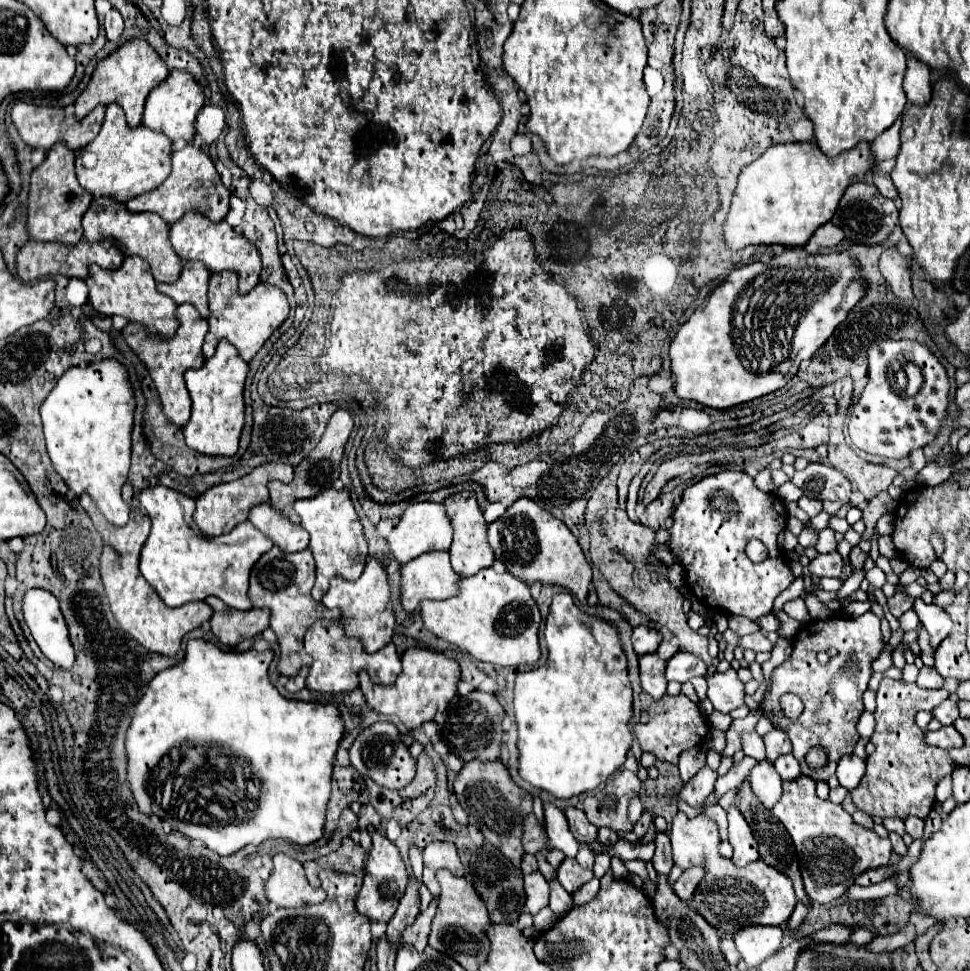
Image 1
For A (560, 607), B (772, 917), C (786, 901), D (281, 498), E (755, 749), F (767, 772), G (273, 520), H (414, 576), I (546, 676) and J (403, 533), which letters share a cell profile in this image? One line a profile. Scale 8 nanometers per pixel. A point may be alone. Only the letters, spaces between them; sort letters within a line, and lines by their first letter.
A I
B C
D
E
F
G
H
J

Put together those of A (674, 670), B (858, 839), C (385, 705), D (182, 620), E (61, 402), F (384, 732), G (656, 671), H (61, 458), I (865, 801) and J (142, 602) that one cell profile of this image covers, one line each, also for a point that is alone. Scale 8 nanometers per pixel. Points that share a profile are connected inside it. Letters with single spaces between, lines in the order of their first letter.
A
B
C
D J
E H
F
G
I

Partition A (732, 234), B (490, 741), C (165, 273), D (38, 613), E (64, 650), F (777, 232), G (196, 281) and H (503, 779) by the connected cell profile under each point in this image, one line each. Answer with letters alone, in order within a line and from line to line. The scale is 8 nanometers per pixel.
A F
B
C
D E
G
H

